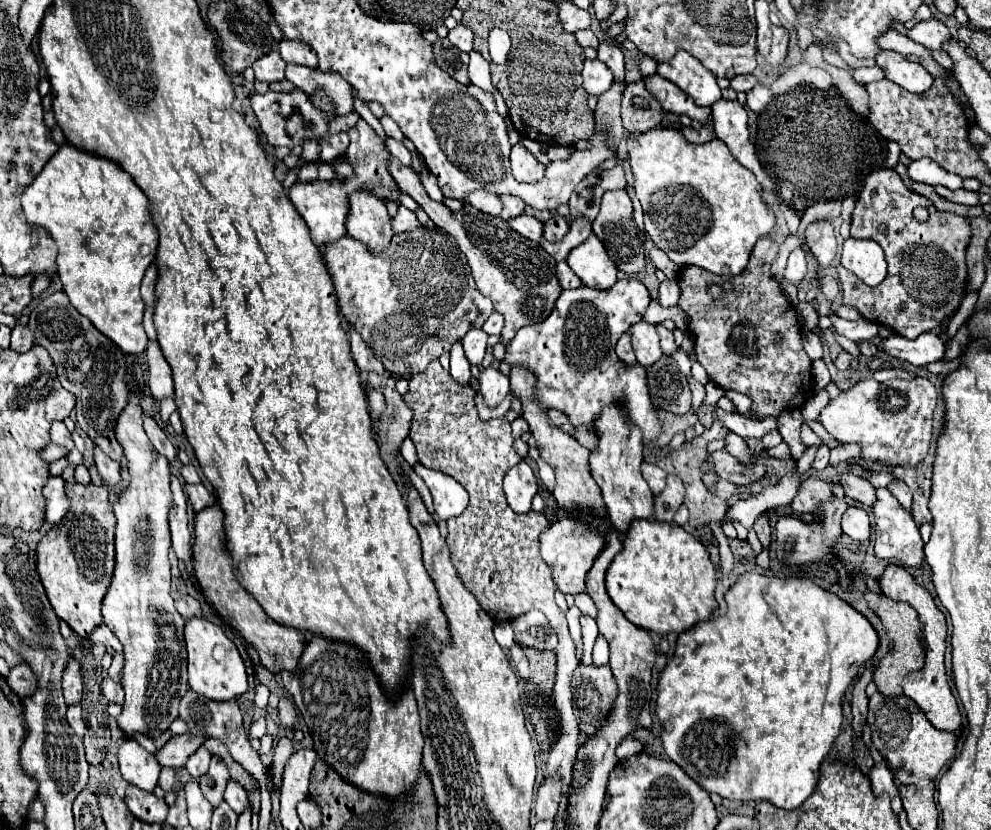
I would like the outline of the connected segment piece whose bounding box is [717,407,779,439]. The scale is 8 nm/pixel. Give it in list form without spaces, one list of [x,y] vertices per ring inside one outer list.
[[[717,407],[717,419],[723,421],[723,425],[727,429],[731,429],[733,433],[737,433],[743,439],[761,439],[769,431],[779,429],[779,417],[765,417],[761,421],[753,421],[753,419],[739,415],[739,413],[727,413],[719,407]]]

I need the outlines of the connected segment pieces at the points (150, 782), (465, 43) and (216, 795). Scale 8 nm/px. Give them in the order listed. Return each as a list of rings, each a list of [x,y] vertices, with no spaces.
[[[123,739],[119,747],[119,767],[121,775],[131,785],[137,785],[145,791],[155,789],[161,773],[161,765],[157,763],[157,759],[133,739]]]
[[[457,25],[455,29],[451,29],[449,31],[449,35],[447,35],[447,39],[453,43],[453,45],[457,45],[461,51],[471,51],[471,47],[473,47],[473,33],[465,27],[465,25]]]
[[[213,755],[211,765],[209,765],[209,771],[203,777],[199,777],[201,791],[203,791],[205,799],[213,807],[217,807],[217,805],[223,803],[223,791],[225,791],[227,781],[229,781],[229,771],[227,771],[225,763],[217,755]]]

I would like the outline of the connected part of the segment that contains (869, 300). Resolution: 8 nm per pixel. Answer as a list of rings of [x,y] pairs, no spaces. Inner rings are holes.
[[[881,169],[865,179],[851,219],[851,237],[877,239],[889,263],[887,279],[877,287],[861,285],[855,274],[841,265],[837,267],[843,303],[855,307],[865,319],[879,325],[883,323],[895,333],[915,339],[937,327],[959,307],[967,279],[965,249],[971,237],[971,227],[963,217],[953,213],[949,213],[947,219],[929,199],[907,189],[893,169]],[[915,207],[925,207],[929,219],[923,223],[917,221],[913,217]]]

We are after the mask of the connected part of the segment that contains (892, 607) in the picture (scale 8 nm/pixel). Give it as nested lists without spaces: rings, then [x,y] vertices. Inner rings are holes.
[[[869,591],[869,593],[865,593],[865,599],[867,599],[869,607],[881,617],[881,621],[885,625],[885,631],[893,641],[893,651],[879,661],[879,665],[873,673],[873,681],[879,689],[879,693],[889,695],[889,697],[901,697],[903,695],[903,685],[901,685],[903,677],[917,671],[917,669],[923,669],[923,665],[925,665],[925,645],[923,645],[919,615],[911,605],[893,601],[893,599],[885,597],[883,593]]]

